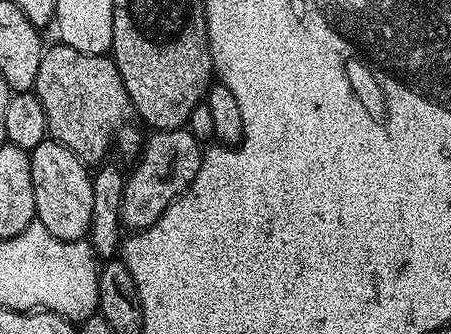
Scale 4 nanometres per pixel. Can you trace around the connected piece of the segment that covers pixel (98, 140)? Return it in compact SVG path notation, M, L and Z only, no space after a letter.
M61 44L47 45L42 52L32 93L46 110L49 137L71 150L87 167L97 167L103 161L102 153L110 137L118 138L126 150L139 145L138 130L130 123L136 118L134 107L130 105L113 57L76 52L76 48Z

